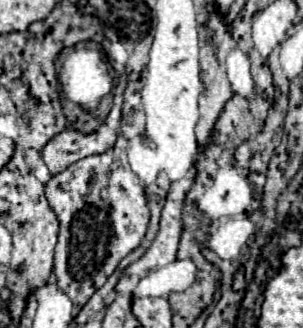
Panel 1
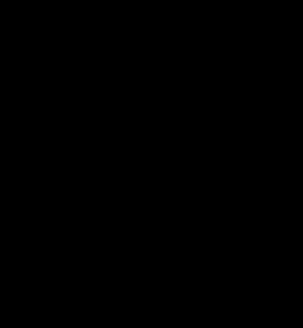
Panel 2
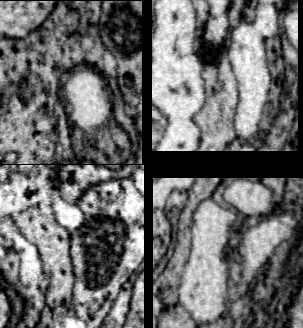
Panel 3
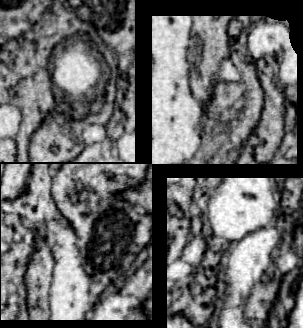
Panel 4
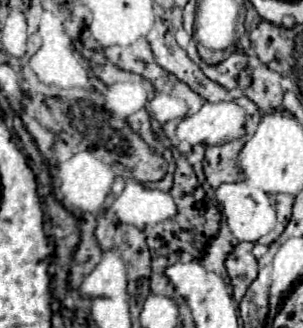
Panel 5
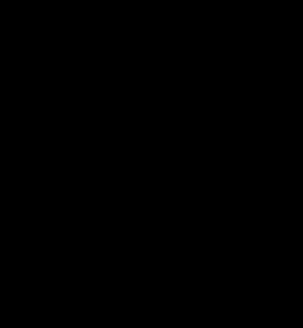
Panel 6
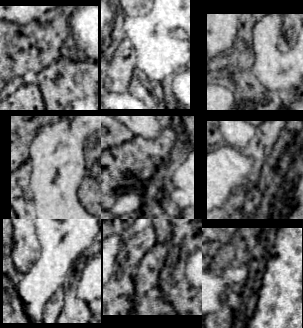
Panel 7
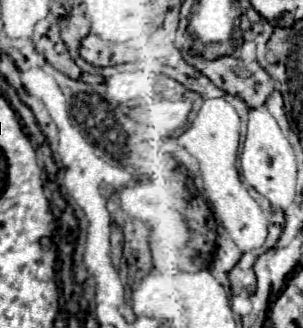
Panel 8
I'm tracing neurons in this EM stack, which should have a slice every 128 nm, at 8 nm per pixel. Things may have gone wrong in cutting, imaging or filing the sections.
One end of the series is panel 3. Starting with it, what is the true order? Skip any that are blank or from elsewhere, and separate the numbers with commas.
3, 1, 4, 7, 5, 8

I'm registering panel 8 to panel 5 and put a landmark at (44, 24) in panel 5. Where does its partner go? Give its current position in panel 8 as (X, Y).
(42, 18)

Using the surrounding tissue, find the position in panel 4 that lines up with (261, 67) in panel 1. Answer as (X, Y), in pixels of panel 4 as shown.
(261, 76)

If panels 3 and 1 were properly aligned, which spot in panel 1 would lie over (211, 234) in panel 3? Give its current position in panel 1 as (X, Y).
(197, 229)

